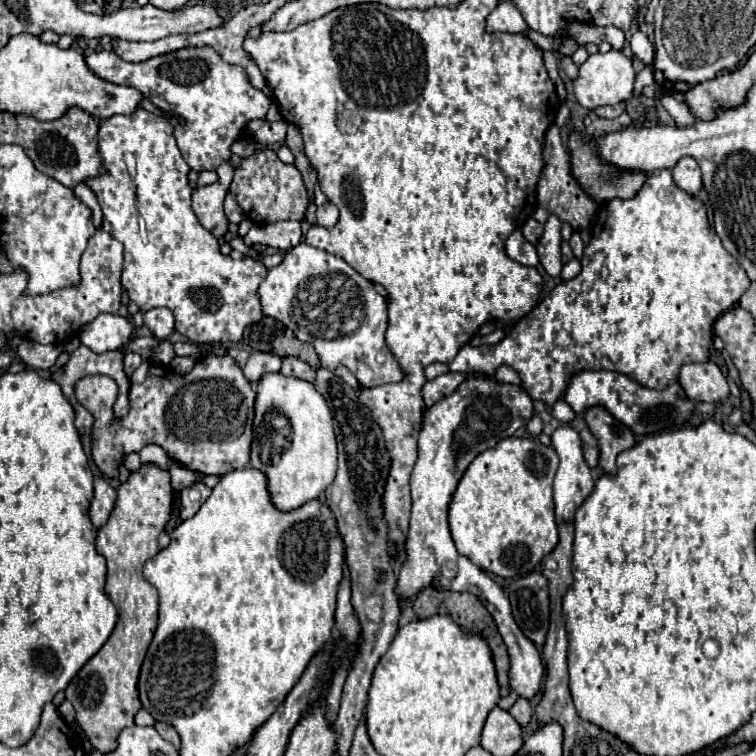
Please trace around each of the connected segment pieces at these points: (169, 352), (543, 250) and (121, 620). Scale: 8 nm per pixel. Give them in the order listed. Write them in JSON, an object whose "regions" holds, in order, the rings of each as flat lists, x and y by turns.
{"regions":[[[168,339,166,341,160,341,158,349,154,351,154,361,168,365,172,359,174,359,174,347,172,347,172,343]],[[550,215,544,225,544,235,540,237,536,249,540,255,540,263,544,265,544,271,550,276,559,276,563,262,560,252,561,221,556,215]],[[142,465,138,473,130,473,128,481,118,487,116,507,108,523,100,527,96,535,96,551,108,561,106,593,118,609,118,623,104,647,70,681,66,699,76,709,82,739,102,755,116,749,120,731,126,725,134,725,134,717,142,709,138,675,158,625,158,591,142,577,142,567,160,551,158,535,170,519,170,507,170,473,152,465]]]}

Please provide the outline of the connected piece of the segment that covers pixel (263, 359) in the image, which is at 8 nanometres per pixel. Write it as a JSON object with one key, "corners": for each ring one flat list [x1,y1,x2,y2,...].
{"corners":[[252,353,244,365,244,375,248,381,256,383,264,373,270,371,280,371,282,365,282,357,278,357,276,353]]}

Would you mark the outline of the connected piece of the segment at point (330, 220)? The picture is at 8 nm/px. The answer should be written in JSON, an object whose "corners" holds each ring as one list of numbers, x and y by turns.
{"corners":[[330,201,324,203,324,205,320,205,318,211,316,211,316,225,330,229,336,223,338,223,338,209,336,209,336,205,332,205]]}

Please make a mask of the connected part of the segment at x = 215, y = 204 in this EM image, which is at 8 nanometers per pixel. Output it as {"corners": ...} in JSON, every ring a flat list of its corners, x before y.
{"corners":[[224,163,224,171,220,169,220,179,214,185,206,185,200,189,194,189,192,195,192,209,204,229,208,229,216,239,222,239,228,233,228,219,224,215,224,197,232,183,232,171,234,167,230,163]]}

